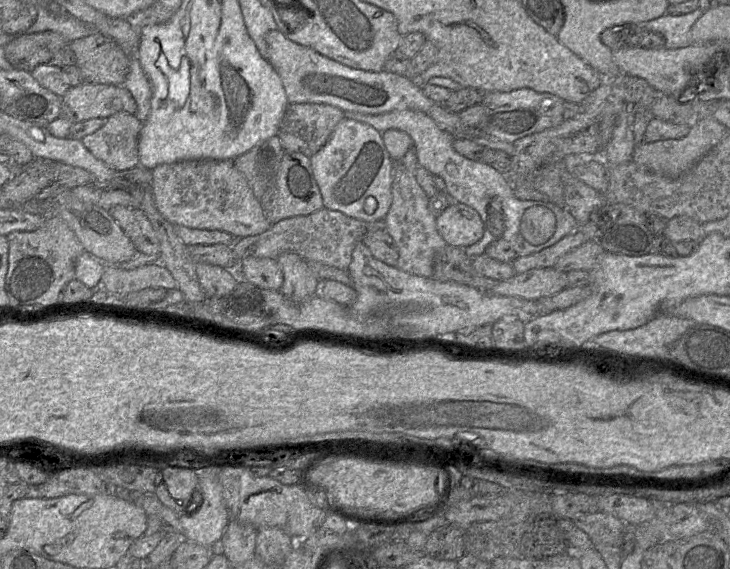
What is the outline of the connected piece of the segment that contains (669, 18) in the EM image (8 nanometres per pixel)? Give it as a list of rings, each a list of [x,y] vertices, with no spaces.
[[[699,8],[683,15],[666,13],[648,22],[636,24],[644,30],[662,34],[665,38],[665,48],[678,49],[689,46],[688,32],[703,13]]]

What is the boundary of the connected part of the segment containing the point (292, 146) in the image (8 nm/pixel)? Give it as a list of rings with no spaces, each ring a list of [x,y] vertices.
[[[289,104],[278,137],[285,151],[311,157],[326,144],[336,125],[344,118],[344,112],[331,105]]]

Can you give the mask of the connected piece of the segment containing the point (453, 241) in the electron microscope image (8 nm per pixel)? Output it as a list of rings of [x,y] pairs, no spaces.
[[[457,203],[436,216],[439,234],[447,245],[465,248],[478,242],[484,234],[484,223],[473,208]]]

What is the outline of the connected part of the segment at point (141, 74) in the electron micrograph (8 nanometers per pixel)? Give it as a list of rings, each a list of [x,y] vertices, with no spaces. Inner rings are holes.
[[[130,58],[129,71],[123,85],[130,91],[136,102],[135,117],[143,123],[150,113],[153,92],[151,83],[138,58]]]

